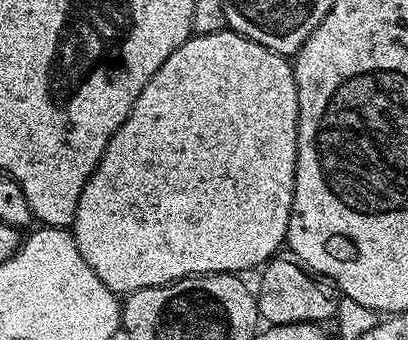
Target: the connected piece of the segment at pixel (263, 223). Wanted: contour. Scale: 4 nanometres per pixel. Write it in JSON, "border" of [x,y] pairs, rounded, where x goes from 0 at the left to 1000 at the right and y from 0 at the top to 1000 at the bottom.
{"border":[[[551,82],[539,97],[468,112],[355,244],[346,279],[336,279],[336,303],[321,318],[321,335],[297,362],[297,374],[267,409],[252,462],[221,526],[199,562],[199,579],[184,612],[184,644],[169,671],[184,688],[189,738],[199,738],[199,762],[218,774],[228,809],[267,844],[287,868],[331,862],[341,850],[363,850],[387,838],[412,838],[419,826],[439,826],[446,815],[475,815],[490,803],[574,803],[603,806],[603,791],[642,782],[696,729],[708,668],[708,632],[723,559],[723,471],[728,468],[728,244],[716,182],[659,138],[630,126],[588,97]]]}

